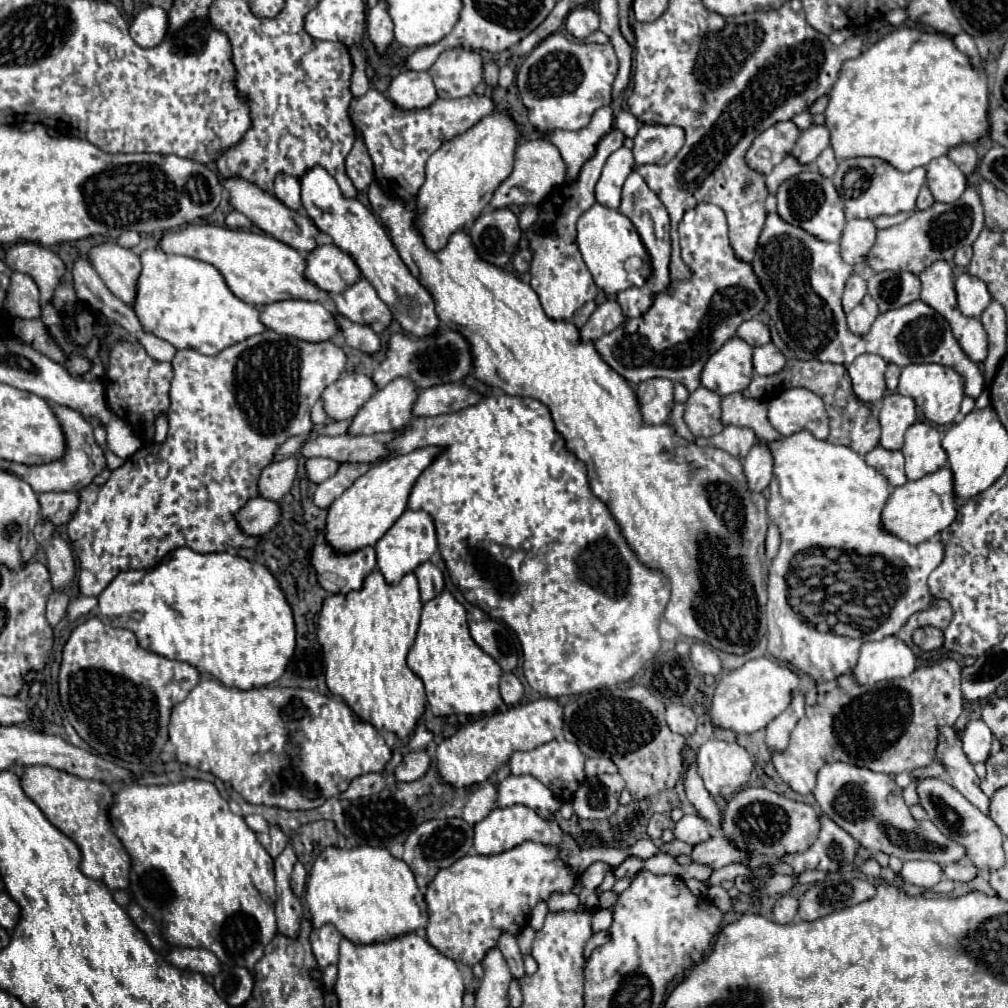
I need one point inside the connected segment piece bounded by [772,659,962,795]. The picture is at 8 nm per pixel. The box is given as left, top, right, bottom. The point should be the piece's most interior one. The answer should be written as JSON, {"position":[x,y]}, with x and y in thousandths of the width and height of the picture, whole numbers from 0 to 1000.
{"position":[884,721]}

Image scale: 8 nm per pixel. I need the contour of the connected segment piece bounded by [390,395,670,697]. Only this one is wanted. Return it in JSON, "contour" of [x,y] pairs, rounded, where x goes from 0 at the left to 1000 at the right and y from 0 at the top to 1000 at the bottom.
{"contour":[[[486,392],[478,394],[474,400],[444,410],[444,412],[435,412],[435,414],[415,414],[409,418],[403,428],[393,434],[387,439],[389,453],[407,449],[411,445],[423,443],[423,441],[437,441],[446,445],[446,451],[437,451],[413,477],[405,503],[407,505],[421,505],[429,511],[433,519],[433,531],[435,531],[435,543],[438,549],[438,555],[442,559],[442,564],[446,568],[448,578],[458,586],[464,598],[476,602],[482,610],[488,614],[498,614],[504,618],[512,630],[516,632],[518,638],[518,648],[520,648],[520,672],[524,680],[534,686],[536,689],[542,691],[556,691],[556,689],[573,689],[591,682],[609,682],[613,678],[625,676],[641,656],[645,656],[651,646],[655,644],[655,632],[653,632],[653,618],[657,616],[657,608],[661,604],[661,598],[665,594],[665,578],[663,574],[649,564],[639,563],[623,539],[619,537],[613,519],[601,505],[601,501],[587,491],[583,473],[581,473],[581,463],[577,457],[573,457],[567,449],[562,447],[562,439],[556,434],[556,430],[550,426],[546,408],[542,402],[538,402],[532,396],[524,394],[506,394],[506,392]]]}

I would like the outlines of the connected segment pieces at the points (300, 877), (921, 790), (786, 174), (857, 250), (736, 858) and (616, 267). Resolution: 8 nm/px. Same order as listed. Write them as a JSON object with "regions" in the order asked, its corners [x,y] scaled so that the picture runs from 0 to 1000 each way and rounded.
{"regions":[[[[296,854],[294,858],[292,858],[292,864],[290,864],[290,882],[292,882],[292,886],[294,888],[300,888],[300,884],[302,884],[302,878],[304,878],[304,862],[302,862],[302,858]]],[[[915,773],[911,777],[911,789],[913,789],[913,799],[925,813],[925,816],[944,834],[954,838],[958,842],[958,850],[972,862],[972,864],[986,864],[994,862],[998,858],[996,852],[996,828],[992,826],[990,818],[976,807],[972,807],[970,801],[966,801],[952,785],[946,781],[938,779],[935,773]]],[[[782,154],[782,156],[780,156],[774,164],[770,164],[770,166],[766,168],[766,172],[762,174],[762,189],[764,189],[764,191],[770,191],[770,188],[776,184],[776,180],[780,180],[780,178],[796,172],[796,168],[808,168],[808,164],[806,164],[806,162],[804,162],[804,164],[798,164],[798,162],[794,162],[788,154]]],[[[843,217],[837,225],[833,247],[835,255],[843,263],[853,263],[859,259],[859,251],[867,245],[871,227],[863,217]]],[[[718,828],[716,830],[706,830],[700,836],[688,838],[687,844],[683,846],[683,850],[688,856],[700,858],[704,862],[714,862],[722,856],[738,856],[740,854],[740,846],[730,842]]],[[[589,201],[575,217],[573,217],[573,237],[571,237],[579,261],[589,275],[589,281],[601,291],[611,293],[613,289],[625,285],[639,285],[645,277],[645,251],[639,245],[631,225],[627,219],[611,207],[603,207],[599,203]]]]}

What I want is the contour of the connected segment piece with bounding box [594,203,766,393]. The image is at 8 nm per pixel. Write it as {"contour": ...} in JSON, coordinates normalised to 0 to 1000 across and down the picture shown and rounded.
{"contour":[[[694,201],[692,205],[681,209],[675,219],[673,233],[677,257],[685,265],[687,273],[677,279],[667,279],[661,289],[651,291],[649,303],[645,303],[645,307],[637,314],[621,316],[613,326],[595,334],[589,340],[595,354],[627,384],[647,374],[659,374],[677,380],[683,390],[688,390],[694,384],[696,362],[700,362],[700,358],[722,336],[730,332],[732,322],[736,322],[736,318],[744,318],[748,313],[754,313],[760,307],[760,291],[756,291],[756,283],[752,283],[752,275],[748,275],[746,263],[730,255],[722,239],[722,223],[718,209],[712,203]]]}

